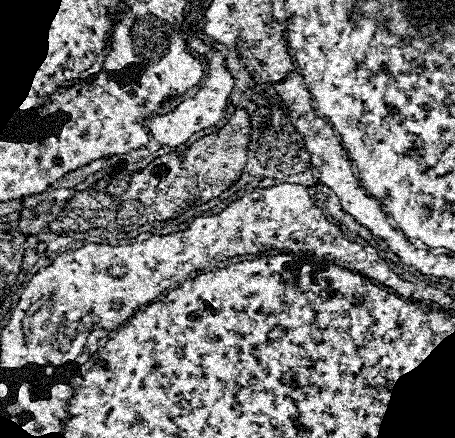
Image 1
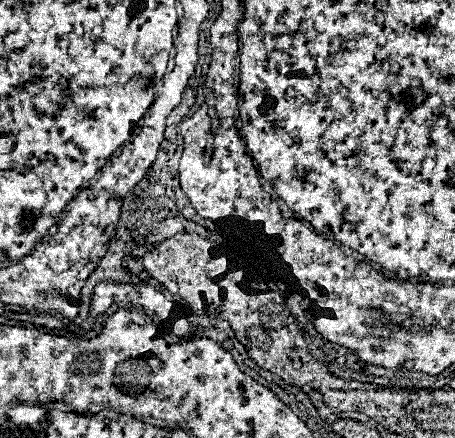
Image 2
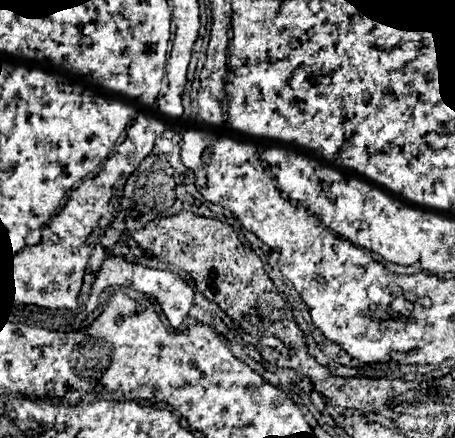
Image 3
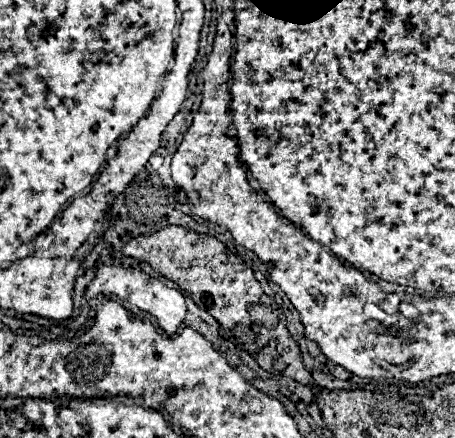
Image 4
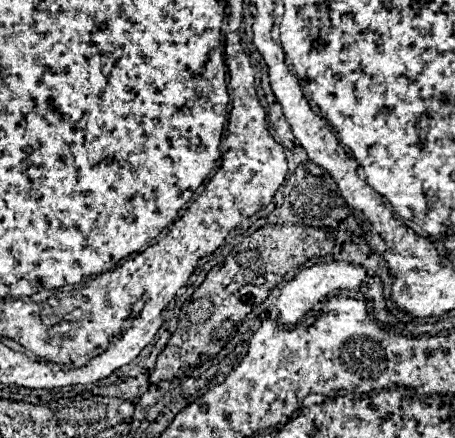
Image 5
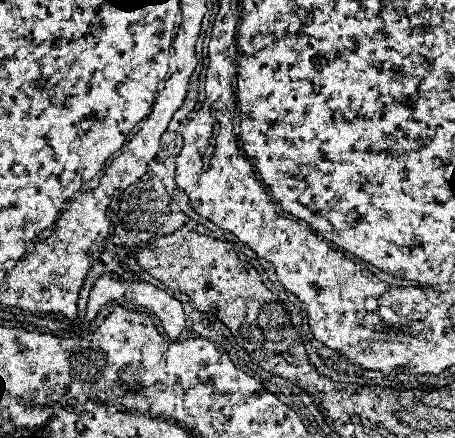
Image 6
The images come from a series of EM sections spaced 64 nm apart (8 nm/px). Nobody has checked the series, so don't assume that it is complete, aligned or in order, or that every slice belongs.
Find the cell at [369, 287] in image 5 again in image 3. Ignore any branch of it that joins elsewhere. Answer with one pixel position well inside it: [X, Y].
[175, 295]

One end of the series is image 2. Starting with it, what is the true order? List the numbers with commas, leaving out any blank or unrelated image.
2, 6, 3, 4, 1, 5

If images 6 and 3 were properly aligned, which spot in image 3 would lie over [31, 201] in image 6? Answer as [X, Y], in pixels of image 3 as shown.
[36, 189]

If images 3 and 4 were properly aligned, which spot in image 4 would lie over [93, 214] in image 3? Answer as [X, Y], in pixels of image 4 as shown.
[88, 228]

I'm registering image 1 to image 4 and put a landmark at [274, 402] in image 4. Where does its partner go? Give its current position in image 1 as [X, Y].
[41, 192]

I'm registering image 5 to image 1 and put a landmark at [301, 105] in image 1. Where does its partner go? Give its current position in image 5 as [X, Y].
[360, 194]

